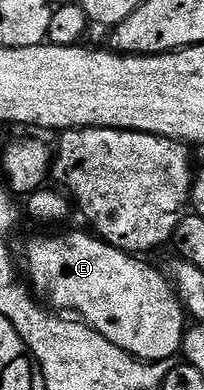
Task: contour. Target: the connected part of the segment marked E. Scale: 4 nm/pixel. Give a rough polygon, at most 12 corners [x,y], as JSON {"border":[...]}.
{"border":[[85,232],[33,240],[28,287],[146,362],[181,352],[164,271]]}

